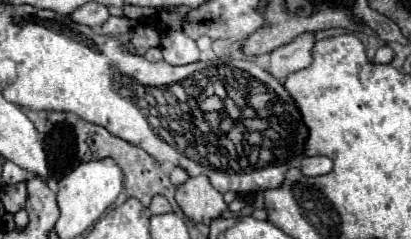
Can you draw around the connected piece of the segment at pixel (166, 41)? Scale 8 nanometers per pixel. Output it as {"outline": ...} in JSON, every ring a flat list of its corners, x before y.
{"outline":[[168,31,160,43,162,55,170,65,188,65,200,59,196,41,186,37,182,31]]}

